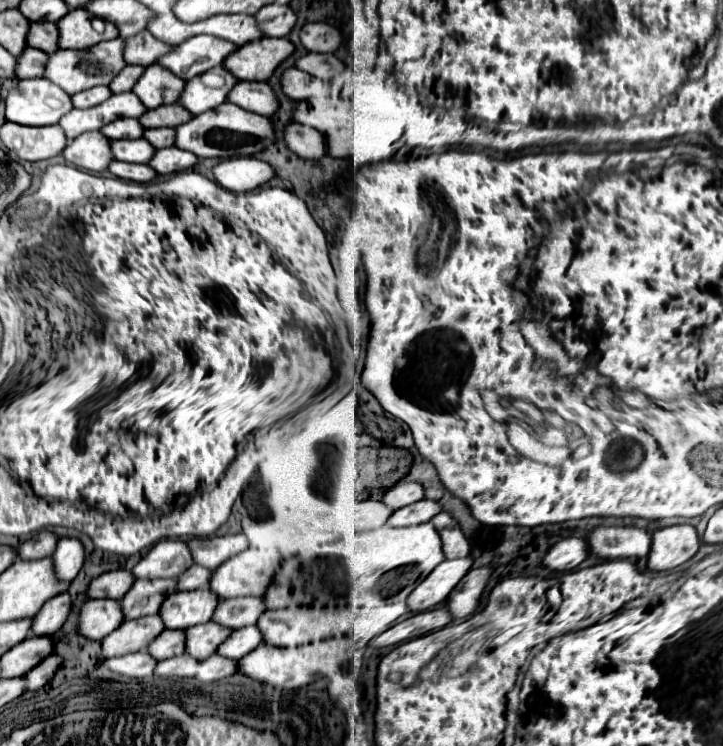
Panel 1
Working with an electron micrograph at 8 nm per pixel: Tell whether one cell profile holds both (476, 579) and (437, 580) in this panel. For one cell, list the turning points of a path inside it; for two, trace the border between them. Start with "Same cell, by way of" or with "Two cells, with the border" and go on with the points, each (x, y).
Two cells, with the border (446, 605), (449, 596), (458, 586), (458, 583), (473, 568)

